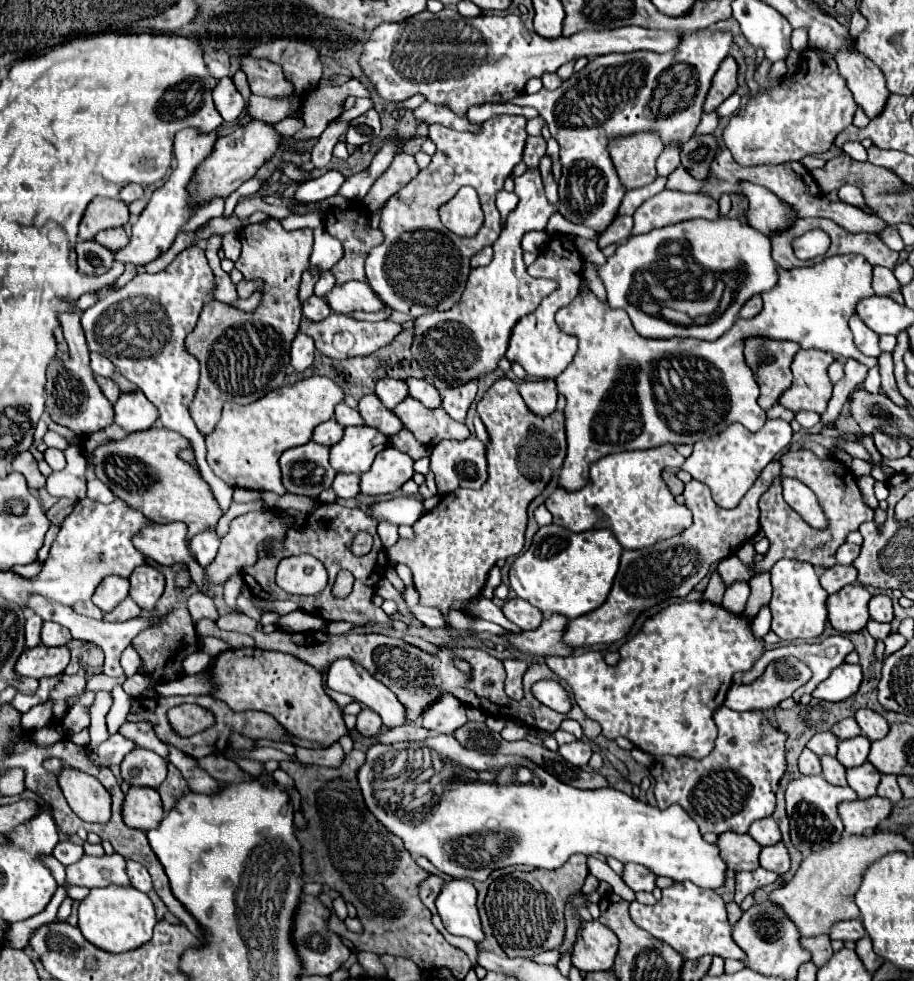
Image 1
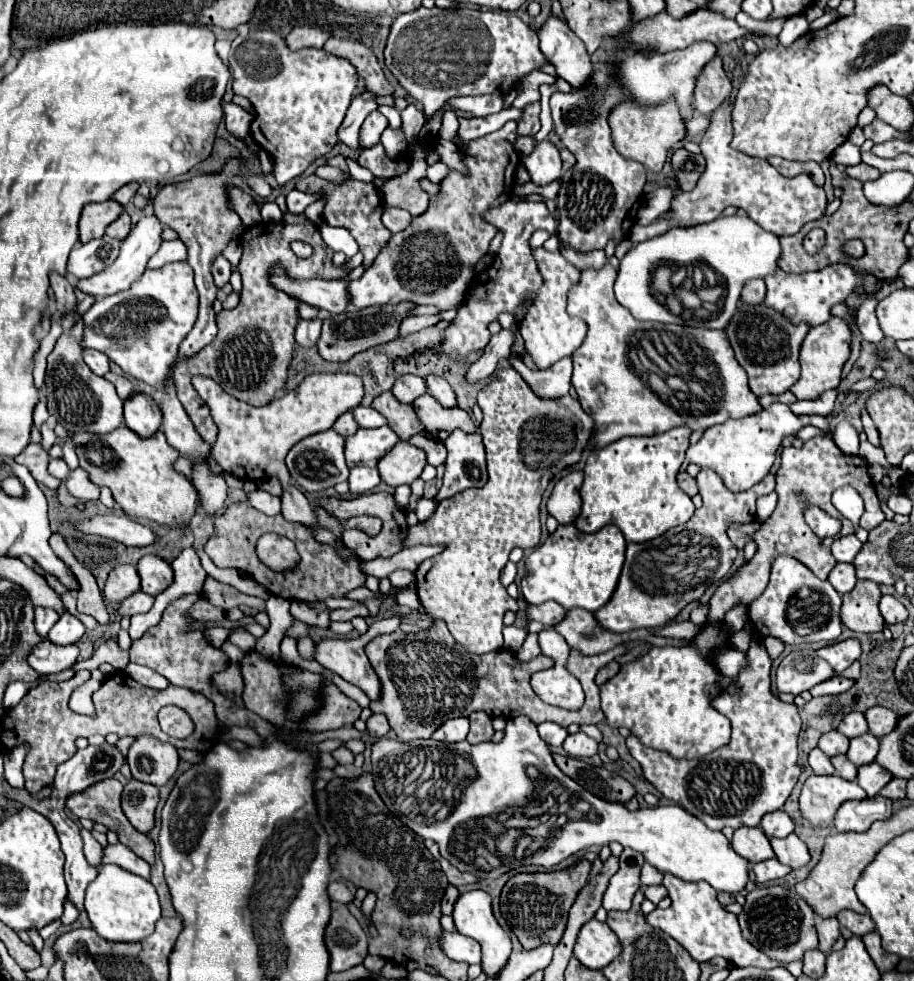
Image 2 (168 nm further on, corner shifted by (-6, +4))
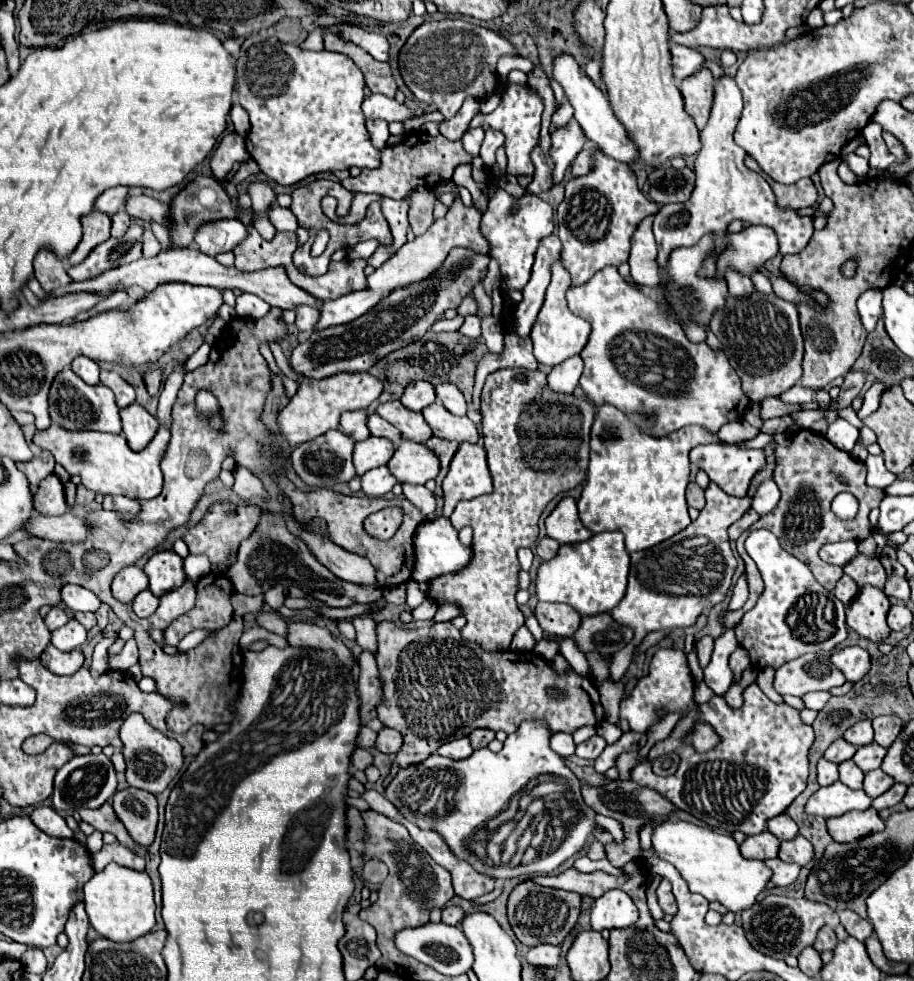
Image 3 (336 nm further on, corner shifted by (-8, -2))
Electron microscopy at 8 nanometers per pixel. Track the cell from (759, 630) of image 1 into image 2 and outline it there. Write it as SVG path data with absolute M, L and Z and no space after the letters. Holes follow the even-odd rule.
M753 636L751 648L747 652L747 666L741 668L737 676L737 690L735 694L721 692L717 698L713 698L713 708L727 716L731 720L731 742L723 748L713 750L705 758L699 760L679 760L671 758L667 752L647 748L631 734L627 738L627 748L631 756L641 764L643 778L651 782L667 800L673 800L675 804L683 806L687 812L697 816L701 822L705 822L713 830L721 830L725 826L741 828L741 826L759 826L761 818L769 812L775 812L783 808L785 800L789 798L791 790L795 788L801 768L797 764L797 736L801 732L801 718L795 704L785 704L771 692L771 658L763 646L763 642L755 640Z

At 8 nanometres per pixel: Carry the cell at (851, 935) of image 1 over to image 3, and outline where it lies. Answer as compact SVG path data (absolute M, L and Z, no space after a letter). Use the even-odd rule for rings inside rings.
M851 910L839 912L839 918L841 918L841 924L845 926L845 930L849 932L849 936L853 936L853 938L857 938L857 940L861 940L861 942L867 940L867 938L875 932L869 920L859 918L859 916L857 916L855 912L851 912Z

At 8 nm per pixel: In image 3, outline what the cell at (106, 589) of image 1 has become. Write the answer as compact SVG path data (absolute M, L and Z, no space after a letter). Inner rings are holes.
M127 566L115 576L111 592L119 602L127 604L127 602L133 602L133 598L139 592L143 592L147 586L149 586L149 580L147 580L145 572L137 566Z

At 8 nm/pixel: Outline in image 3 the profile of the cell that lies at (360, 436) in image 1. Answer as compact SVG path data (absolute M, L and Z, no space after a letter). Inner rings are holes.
M369 436L363 442L355 442L355 450L353 450L353 466L357 470L357 474L365 474L371 468L383 466L391 460L395 452L395 446L391 440L387 438L375 438Z

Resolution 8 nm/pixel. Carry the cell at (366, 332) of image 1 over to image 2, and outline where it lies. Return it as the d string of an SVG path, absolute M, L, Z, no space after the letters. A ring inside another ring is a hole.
M411 316L411 318L405 318L401 328L399 328L399 336L407 336L407 334L413 334L413 332L419 332L423 328L429 328L429 326L435 326L441 318L439 316Z

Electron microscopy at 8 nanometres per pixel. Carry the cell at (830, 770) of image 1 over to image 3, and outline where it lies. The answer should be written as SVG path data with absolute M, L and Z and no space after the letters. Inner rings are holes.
M845 760L845 762L839 764L839 780L843 784L847 784L849 788L857 790L863 784L863 772L855 766L853 760Z

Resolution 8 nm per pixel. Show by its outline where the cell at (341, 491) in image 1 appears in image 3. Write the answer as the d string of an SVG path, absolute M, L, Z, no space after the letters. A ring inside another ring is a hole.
M379 466L379 468L369 470L361 476L361 492L365 496L373 496L373 498L387 494L395 484L397 484L397 480L387 470L387 466Z

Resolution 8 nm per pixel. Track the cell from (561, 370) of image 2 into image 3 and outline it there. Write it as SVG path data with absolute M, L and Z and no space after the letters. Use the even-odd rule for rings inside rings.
M571 356L569 360L565 360L563 364L555 366L547 374L549 390L561 392L561 394L573 394L575 386L579 384L581 370L583 370L583 360L579 356Z

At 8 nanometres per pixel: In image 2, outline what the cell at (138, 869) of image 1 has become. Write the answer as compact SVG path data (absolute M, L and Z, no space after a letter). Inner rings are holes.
M109 844L103 850L103 864L117 864L141 878L149 878L149 864L133 854L125 844Z

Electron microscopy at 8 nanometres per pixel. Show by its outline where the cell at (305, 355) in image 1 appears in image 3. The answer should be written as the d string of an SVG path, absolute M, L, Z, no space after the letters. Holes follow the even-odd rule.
M301 306L301 308L295 308L295 312L297 312L295 326L299 328L299 332L309 334L309 332L313 332L317 328L317 322L319 322L319 310L317 308Z

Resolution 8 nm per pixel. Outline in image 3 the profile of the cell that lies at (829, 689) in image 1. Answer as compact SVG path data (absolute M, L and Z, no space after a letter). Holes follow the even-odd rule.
M809 692L803 696L803 702L811 710L821 710L829 698L831 698L831 692Z

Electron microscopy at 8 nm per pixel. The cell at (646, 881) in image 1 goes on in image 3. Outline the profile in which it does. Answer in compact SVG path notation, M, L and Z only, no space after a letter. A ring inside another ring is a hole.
M609 890L593 902L591 928L601 932L603 928L623 928L639 920L637 906L621 890Z

